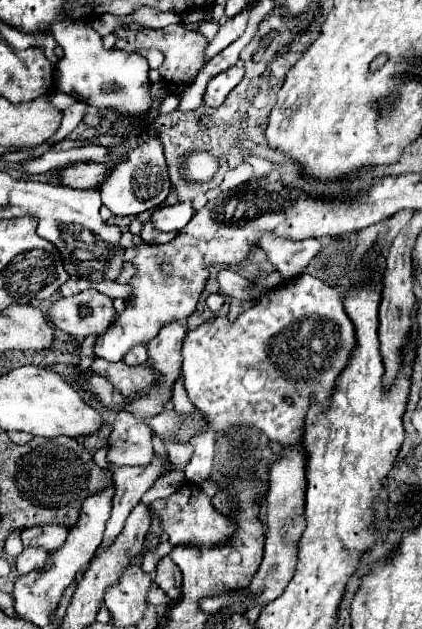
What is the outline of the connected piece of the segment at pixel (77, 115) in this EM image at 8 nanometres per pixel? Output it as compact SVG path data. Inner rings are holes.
M76 101L70 109L65 109L64 119L62 119L58 131L46 141L46 144L51 145L52 143L57 143L65 139L74 129L76 129L76 127L78 127L78 125L80 125L80 121L82 121L84 115L86 115L86 109L88 109L88 105L86 105L84 101Z

